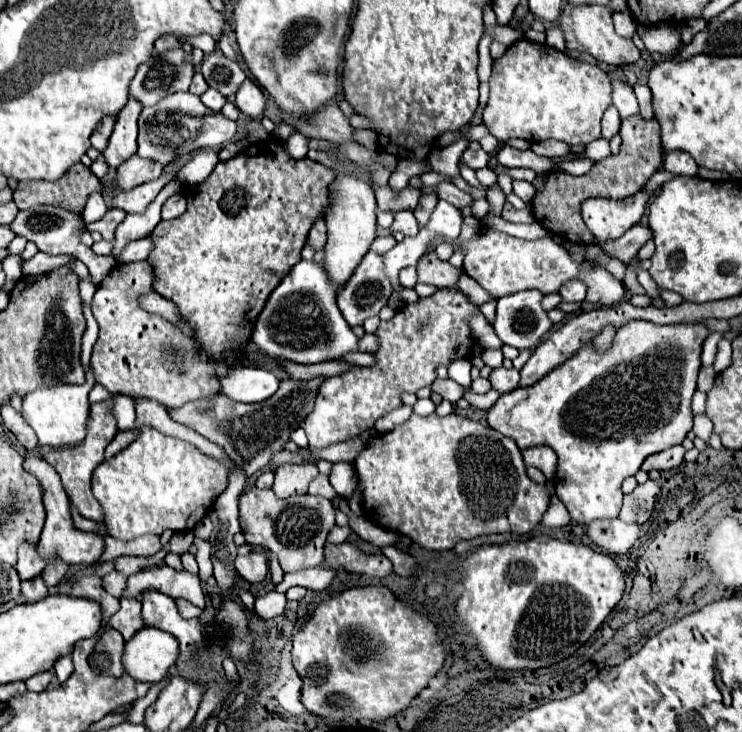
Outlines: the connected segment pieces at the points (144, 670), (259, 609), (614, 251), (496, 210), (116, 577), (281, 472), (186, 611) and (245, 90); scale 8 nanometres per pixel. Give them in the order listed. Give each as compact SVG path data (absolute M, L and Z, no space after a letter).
M142 628L126 642L122 666L136 682L160 682L178 660L178 640L158 628Z
M268 592L264 596L258 596L254 602L254 614L260 620L270 620L274 616L280 616L286 606L286 596L278 592Z
M636 224L632 226L622 238L614 240L614 242L606 242L602 248L612 256L618 258L622 262L630 262L638 250L652 238L652 230L646 224Z
M498 184L490 186L490 188L488 188L486 198L488 198L488 202L490 204L489 213L494 214L495 216L500 216L506 202L506 196L504 192L500 190L500 186L498 186Z
M110 572L102 578L102 586L106 586L106 592L120 598L124 588L126 588L126 576L122 576L120 572Z
M284 464L276 470L274 494L278 498L290 498L296 494L306 494L310 480L318 476L318 468L314 464Z
M176 600L176 606L178 606L178 612L182 618L196 618L202 614L202 608L196 608L188 600Z
M246 78L246 82L242 82L234 102L244 114L248 114L252 118L256 118L264 112L264 94L250 78Z

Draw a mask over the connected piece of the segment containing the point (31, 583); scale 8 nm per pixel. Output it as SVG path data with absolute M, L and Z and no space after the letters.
M42 574L22 582L22 596L26 598L26 602L36 602L36 600L48 596L48 588L46 588L46 584L42 580Z

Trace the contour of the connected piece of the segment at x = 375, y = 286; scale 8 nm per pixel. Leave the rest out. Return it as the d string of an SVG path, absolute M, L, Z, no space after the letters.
M370 250L352 278L338 292L338 308L350 326L362 326L370 316L378 316L392 294L390 278L386 278L382 254Z

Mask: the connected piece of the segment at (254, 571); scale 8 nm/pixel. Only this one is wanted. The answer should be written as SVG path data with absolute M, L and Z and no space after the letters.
M250 552L246 556L238 556L236 558L236 570L250 584L262 582L270 570L268 558L264 552Z

